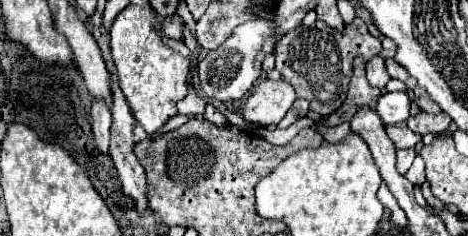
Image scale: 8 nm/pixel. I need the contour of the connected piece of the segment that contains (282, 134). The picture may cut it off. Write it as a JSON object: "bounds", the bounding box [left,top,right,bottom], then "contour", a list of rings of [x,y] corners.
{"bounds":[253,117,313,145],"contour":[[[303,117],[303,119],[297,119],[291,127],[287,127],[287,129],[275,129],[275,131],[267,131],[267,129],[259,127],[259,129],[253,129],[253,133],[255,135],[259,133],[263,139],[267,139],[273,145],[287,145],[305,127],[313,127],[313,119]]]}

